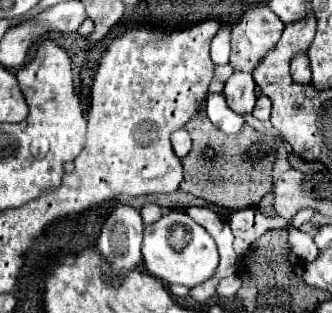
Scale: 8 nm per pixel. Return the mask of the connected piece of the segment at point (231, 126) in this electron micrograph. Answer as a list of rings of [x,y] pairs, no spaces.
[[[210,93],[210,97],[206,99],[206,115],[210,117],[210,121],[224,133],[228,135],[236,135],[242,131],[244,127],[244,117],[240,113],[234,113],[228,105],[226,99],[222,97],[222,93]]]

